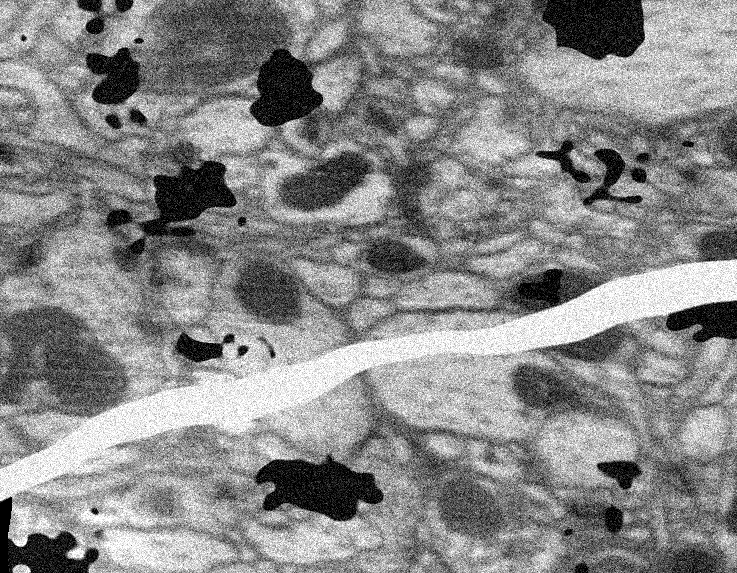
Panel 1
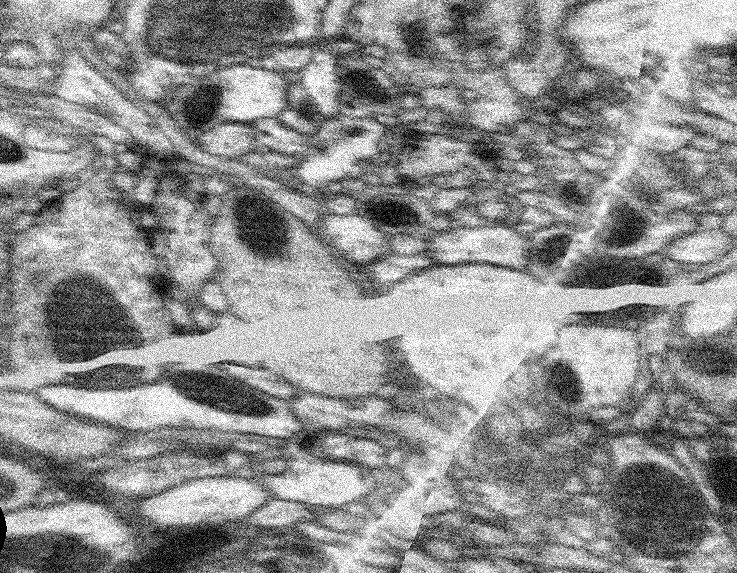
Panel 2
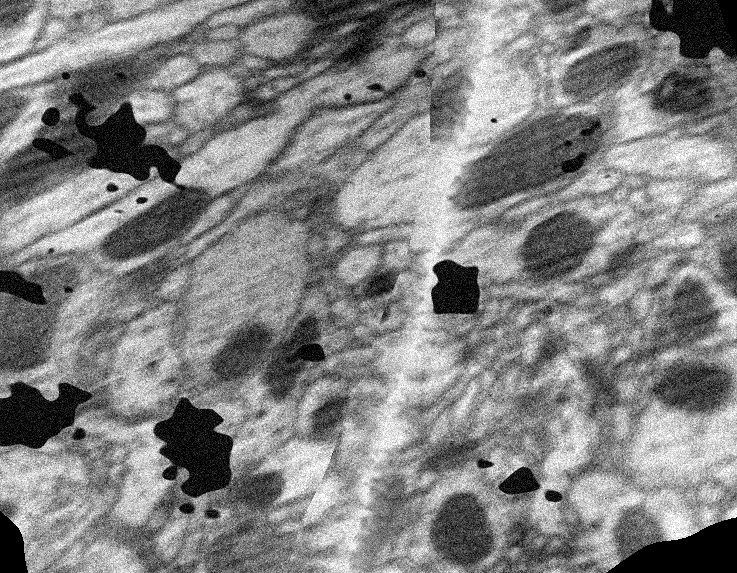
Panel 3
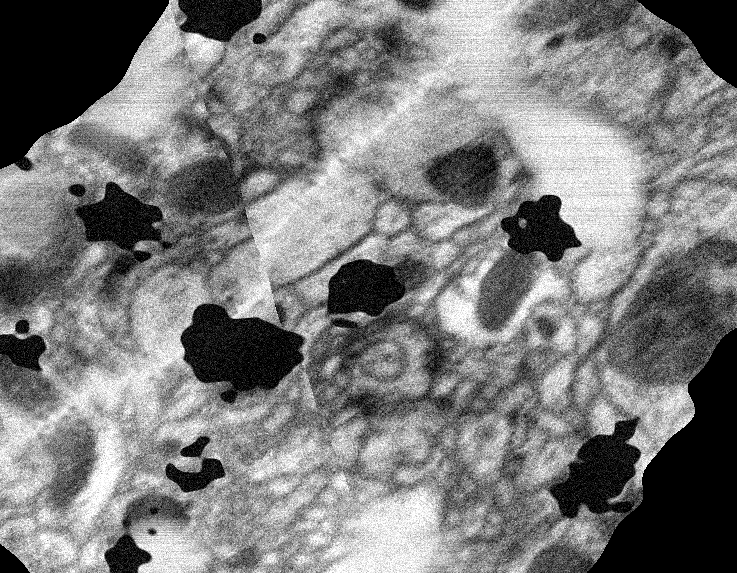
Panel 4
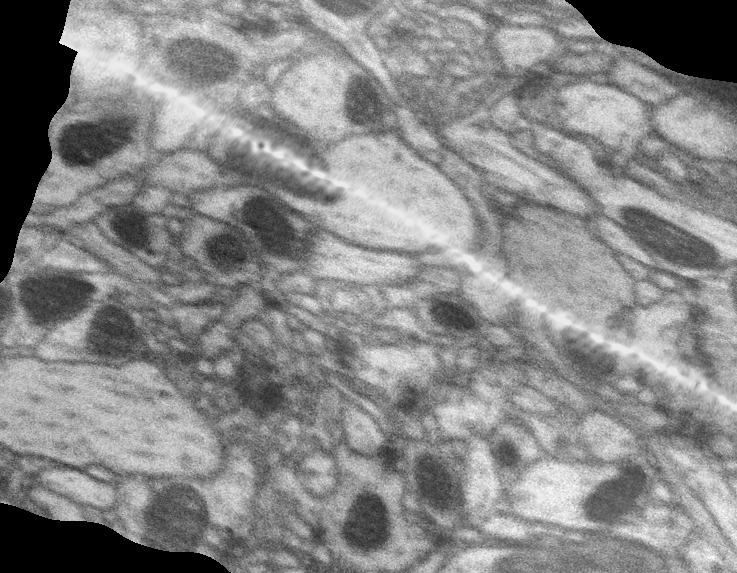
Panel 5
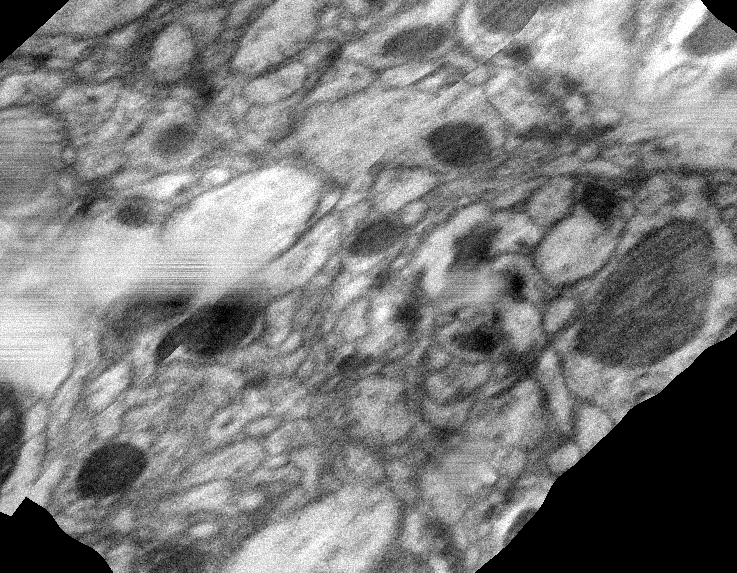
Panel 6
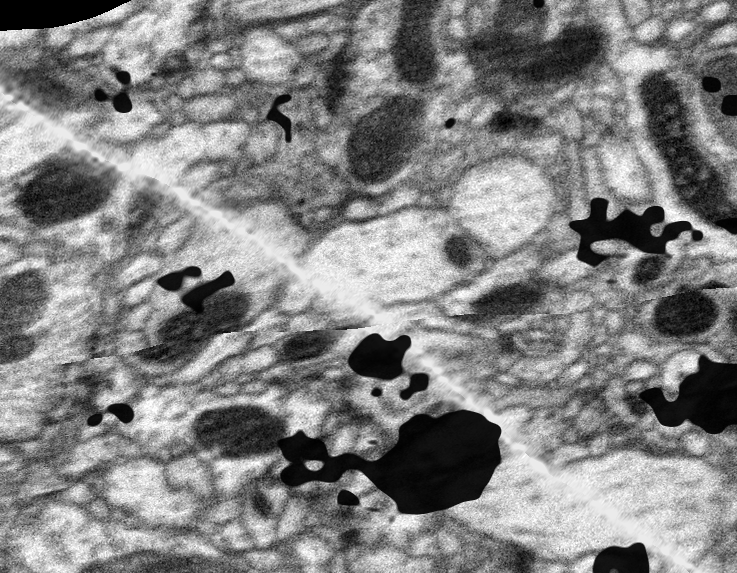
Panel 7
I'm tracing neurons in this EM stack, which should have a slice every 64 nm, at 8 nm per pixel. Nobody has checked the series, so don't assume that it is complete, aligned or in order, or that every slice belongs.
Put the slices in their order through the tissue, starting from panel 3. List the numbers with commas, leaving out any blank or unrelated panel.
3, 5, 2, 6, 1, 4, 7

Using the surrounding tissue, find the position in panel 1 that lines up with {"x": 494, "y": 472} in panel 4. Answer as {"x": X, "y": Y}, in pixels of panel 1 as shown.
{"x": 442, "y": 51}

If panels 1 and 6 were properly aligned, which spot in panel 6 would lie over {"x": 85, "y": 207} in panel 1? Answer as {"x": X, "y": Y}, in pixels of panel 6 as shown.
{"x": 625, "y": 97}

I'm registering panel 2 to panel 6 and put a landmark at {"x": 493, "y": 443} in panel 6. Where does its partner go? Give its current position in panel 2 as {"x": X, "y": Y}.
{"x": 424, "y": 9}

